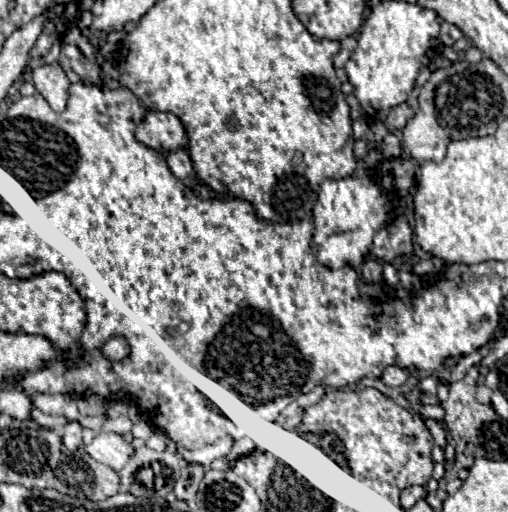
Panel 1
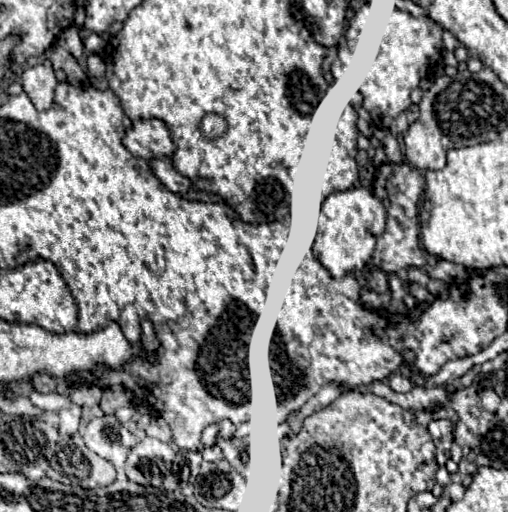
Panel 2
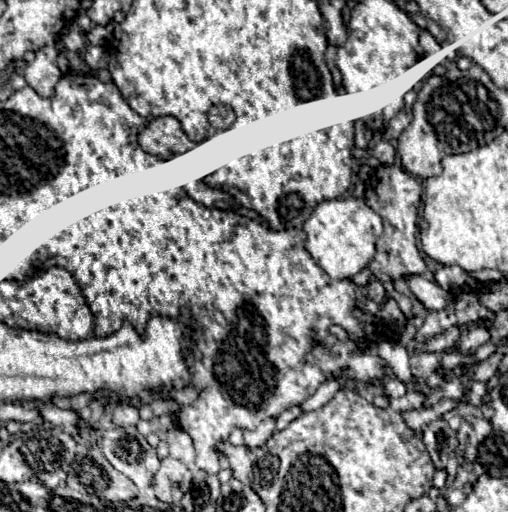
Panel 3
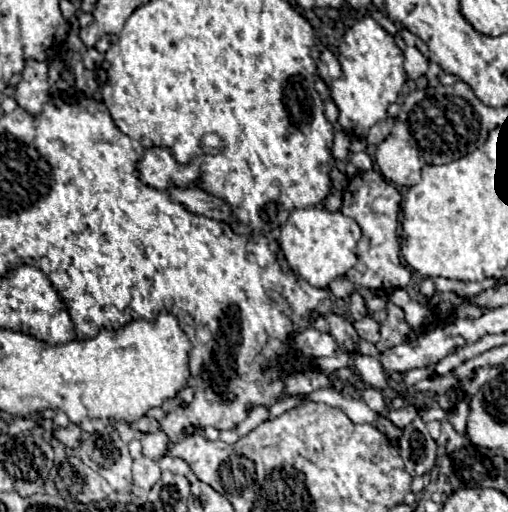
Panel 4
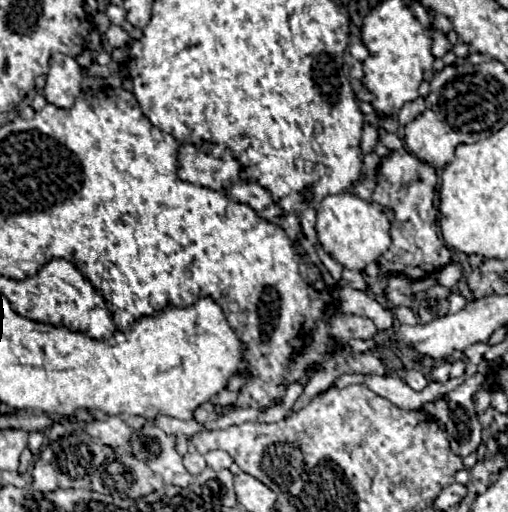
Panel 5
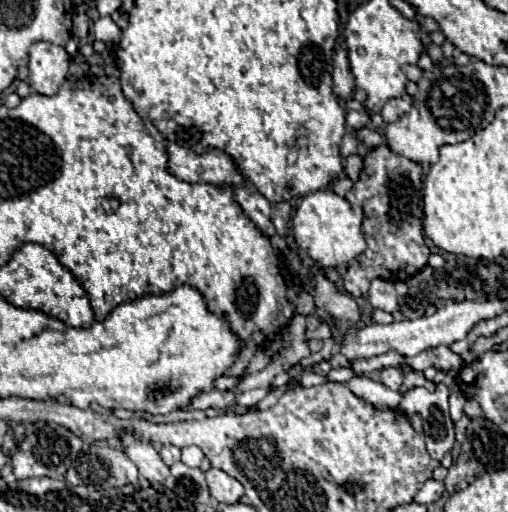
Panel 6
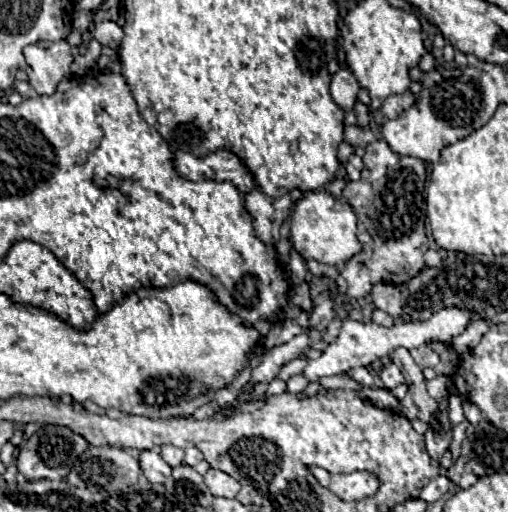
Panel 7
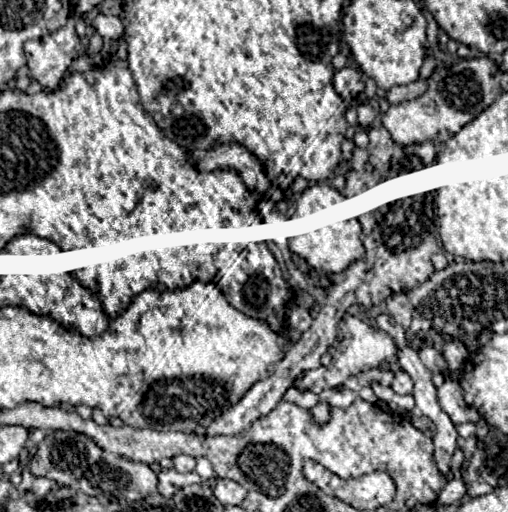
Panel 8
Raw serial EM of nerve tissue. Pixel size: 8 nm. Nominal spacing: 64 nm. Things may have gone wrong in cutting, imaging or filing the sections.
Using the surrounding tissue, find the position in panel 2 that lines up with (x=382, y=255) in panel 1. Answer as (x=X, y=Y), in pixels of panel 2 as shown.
(x=386, y=263)

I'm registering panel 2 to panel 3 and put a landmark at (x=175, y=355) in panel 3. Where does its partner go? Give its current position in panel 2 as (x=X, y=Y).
(x=163, y=349)

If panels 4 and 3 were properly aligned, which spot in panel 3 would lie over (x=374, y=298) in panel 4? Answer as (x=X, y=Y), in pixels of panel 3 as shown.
(x=395, y=287)

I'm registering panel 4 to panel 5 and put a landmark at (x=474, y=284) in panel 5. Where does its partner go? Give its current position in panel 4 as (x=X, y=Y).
(x=436, y=305)

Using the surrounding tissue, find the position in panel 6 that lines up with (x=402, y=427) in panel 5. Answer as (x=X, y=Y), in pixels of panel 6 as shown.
(x=377, y=426)

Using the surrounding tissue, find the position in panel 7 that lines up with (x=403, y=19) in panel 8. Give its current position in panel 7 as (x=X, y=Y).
(x=400, y=27)

